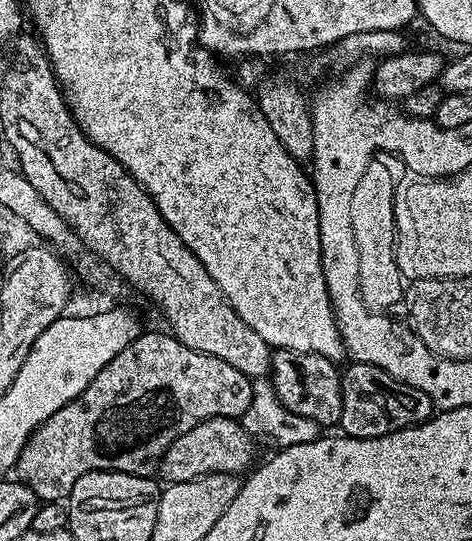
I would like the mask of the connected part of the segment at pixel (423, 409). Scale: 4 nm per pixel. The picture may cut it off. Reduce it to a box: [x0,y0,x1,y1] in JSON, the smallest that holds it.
[340,362,436,439]

